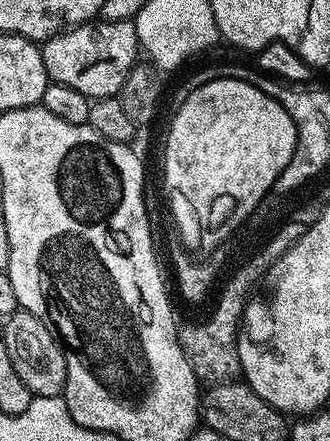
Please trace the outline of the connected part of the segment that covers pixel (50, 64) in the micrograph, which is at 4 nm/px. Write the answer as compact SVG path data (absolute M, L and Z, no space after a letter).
M103 20L80 24L41 45L46 75L55 84L72 86L91 101L109 100L121 93L128 74L139 63L140 45L133 20Z

